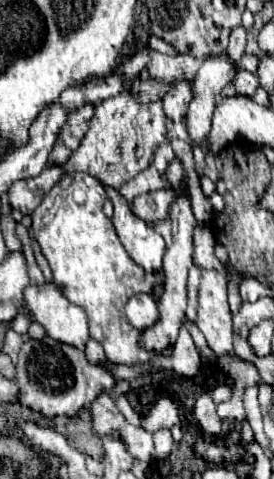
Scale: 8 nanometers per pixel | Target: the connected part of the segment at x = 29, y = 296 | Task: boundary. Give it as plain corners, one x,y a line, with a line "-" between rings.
44,282
42,286
38,286
38,284
26,286
26,290
24,290
24,308
26,308
30,320
38,322
46,330
46,334
50,338
54,338
56,342
70,344
78,350
86,348
86,342
90,340
86,312
80,306
72,304
54,282

